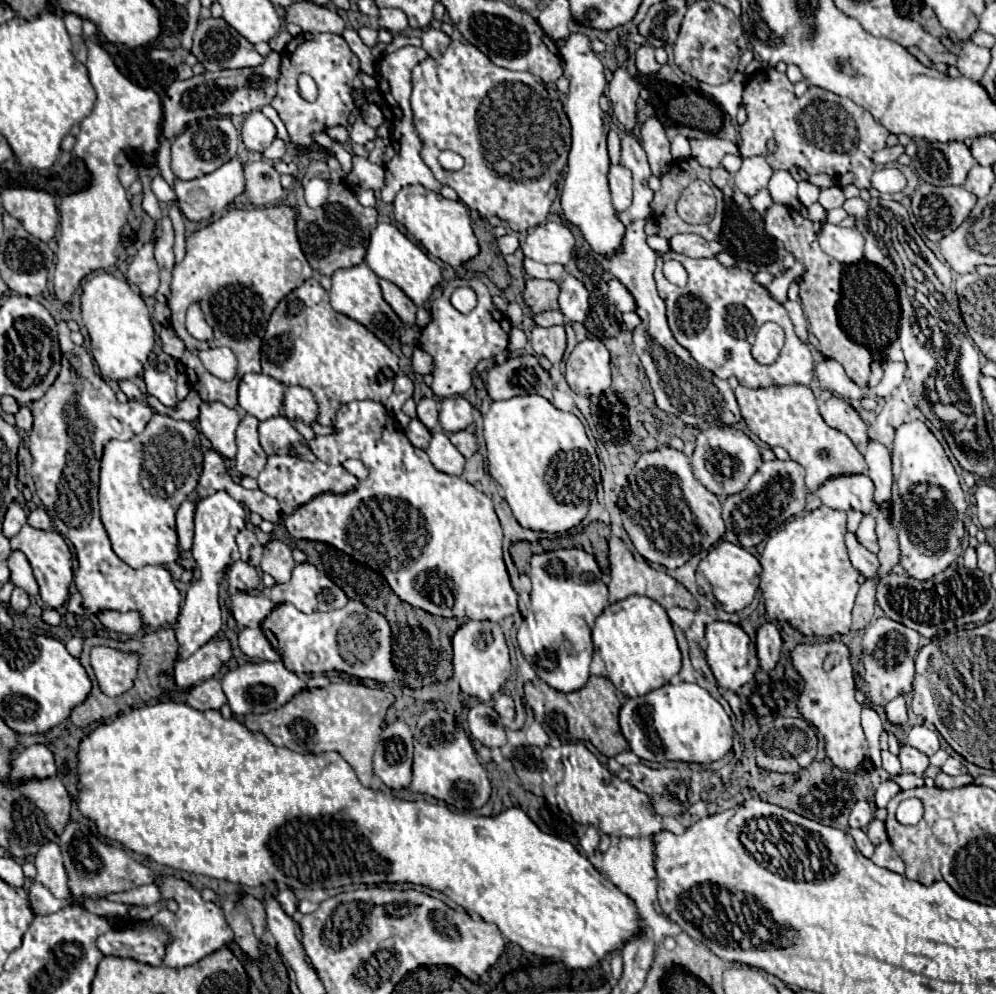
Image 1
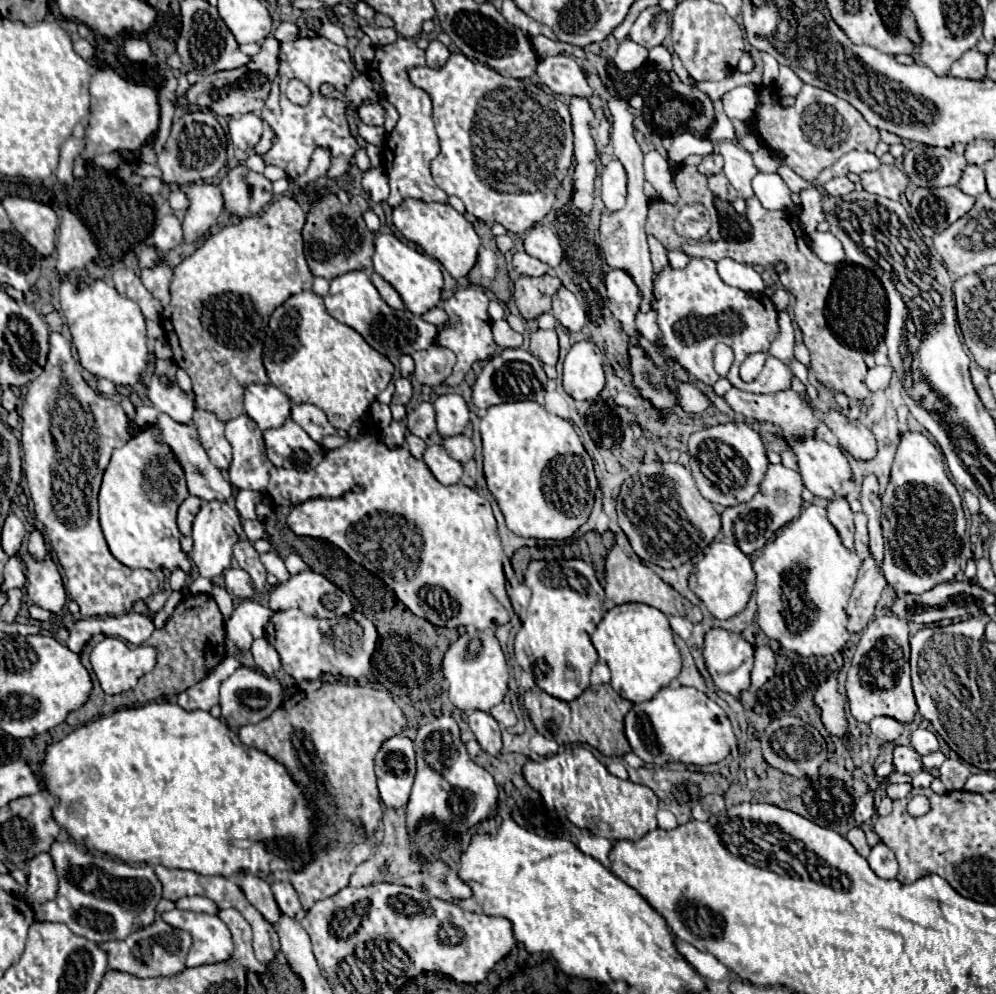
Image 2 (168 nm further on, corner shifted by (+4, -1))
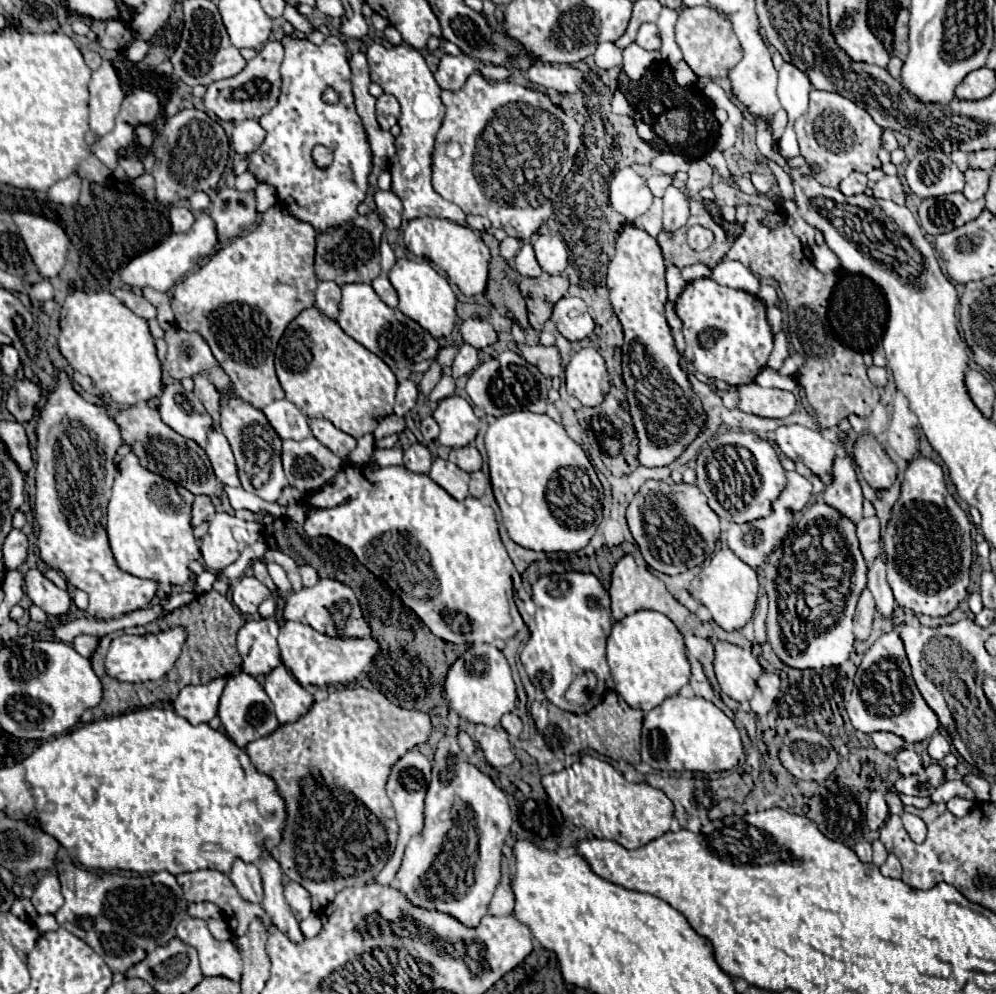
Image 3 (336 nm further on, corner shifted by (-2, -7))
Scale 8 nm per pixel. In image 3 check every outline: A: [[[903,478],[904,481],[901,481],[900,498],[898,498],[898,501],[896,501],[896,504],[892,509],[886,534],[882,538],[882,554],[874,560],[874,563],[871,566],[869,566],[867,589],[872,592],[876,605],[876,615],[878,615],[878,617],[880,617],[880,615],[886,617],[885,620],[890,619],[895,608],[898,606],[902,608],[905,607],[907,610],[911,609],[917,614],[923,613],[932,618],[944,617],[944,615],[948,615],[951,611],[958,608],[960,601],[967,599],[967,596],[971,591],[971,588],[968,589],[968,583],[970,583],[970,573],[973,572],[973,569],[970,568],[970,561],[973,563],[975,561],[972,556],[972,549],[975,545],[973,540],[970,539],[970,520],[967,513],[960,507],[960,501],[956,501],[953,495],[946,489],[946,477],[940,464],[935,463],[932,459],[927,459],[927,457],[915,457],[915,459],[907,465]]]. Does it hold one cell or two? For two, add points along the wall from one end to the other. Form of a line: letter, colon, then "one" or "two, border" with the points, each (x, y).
A: two, border (882, 553), (885, 556), (886, 580), (891, 588), (896, 606)

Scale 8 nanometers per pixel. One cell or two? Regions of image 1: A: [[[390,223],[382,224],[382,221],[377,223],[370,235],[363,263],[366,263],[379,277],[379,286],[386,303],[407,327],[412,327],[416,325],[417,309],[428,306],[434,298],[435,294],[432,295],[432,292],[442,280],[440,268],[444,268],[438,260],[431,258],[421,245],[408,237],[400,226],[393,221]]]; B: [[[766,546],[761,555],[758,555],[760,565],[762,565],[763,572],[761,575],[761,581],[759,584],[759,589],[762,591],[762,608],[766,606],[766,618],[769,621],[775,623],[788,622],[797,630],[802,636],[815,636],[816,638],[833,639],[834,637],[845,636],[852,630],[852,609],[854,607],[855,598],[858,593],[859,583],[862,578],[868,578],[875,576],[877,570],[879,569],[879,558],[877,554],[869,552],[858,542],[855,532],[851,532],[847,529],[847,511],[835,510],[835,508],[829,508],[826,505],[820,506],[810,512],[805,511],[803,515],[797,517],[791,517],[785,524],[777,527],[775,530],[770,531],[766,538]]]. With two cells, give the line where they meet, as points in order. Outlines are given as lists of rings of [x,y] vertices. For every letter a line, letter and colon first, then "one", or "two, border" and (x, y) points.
A: two, border (379, 279), (387, 279), (394, 283), (417, 308)
B: two, border (847, 529), (844, 535), (847, 556), (852, 566), (862, 577)

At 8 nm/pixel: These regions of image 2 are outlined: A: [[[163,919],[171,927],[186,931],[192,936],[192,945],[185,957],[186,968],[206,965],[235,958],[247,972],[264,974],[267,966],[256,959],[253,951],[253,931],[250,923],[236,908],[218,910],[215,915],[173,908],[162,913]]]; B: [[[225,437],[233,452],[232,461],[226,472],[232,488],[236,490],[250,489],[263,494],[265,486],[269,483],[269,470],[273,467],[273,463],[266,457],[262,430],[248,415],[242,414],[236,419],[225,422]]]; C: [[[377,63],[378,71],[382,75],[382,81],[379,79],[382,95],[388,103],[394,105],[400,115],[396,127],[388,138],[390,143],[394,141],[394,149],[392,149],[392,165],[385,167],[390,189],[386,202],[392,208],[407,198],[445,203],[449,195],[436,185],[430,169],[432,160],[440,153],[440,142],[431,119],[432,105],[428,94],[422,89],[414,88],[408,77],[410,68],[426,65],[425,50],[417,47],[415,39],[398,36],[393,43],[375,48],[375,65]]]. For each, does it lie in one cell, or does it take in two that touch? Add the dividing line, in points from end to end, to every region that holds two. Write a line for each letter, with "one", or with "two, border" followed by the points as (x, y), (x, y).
A: two, border (217, 914), (230, 932), (233, 957)
B: one
C: one

